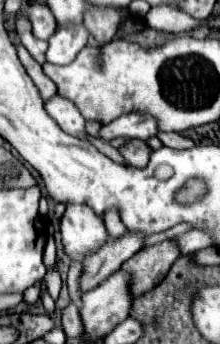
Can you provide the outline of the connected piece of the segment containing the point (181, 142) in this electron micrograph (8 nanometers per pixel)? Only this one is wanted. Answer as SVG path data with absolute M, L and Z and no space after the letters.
M160 132L158 138L162 140L164 146L170 146L170 148L192 148L192 146L194 146L194 142L192 142L188 136L182 136L182 134L178 134L178 132L174 132L174 134L170 134L170 132L164 134L164 132Z

